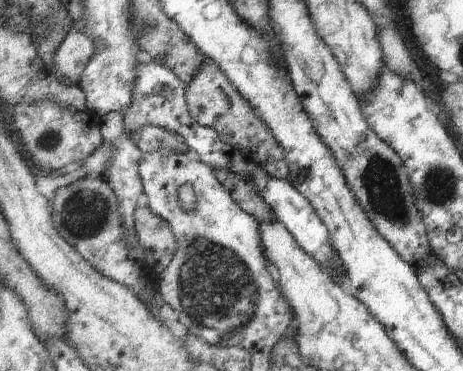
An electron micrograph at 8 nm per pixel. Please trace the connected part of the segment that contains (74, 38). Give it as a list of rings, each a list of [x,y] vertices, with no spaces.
[[[72,23],[66,37],[54,52],[53,69],[60,78],[65,78],[69,85],[78,86],[82,72],[92,59],[94,52],[93,39]]]

